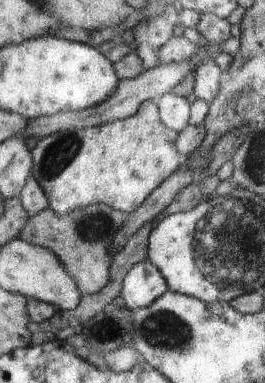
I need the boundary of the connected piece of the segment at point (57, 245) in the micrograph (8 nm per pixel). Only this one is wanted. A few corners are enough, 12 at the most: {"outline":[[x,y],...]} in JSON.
{"outline":[[48,206],[19,237],[50,249],[91,295],[110,280],[126,214]]}

